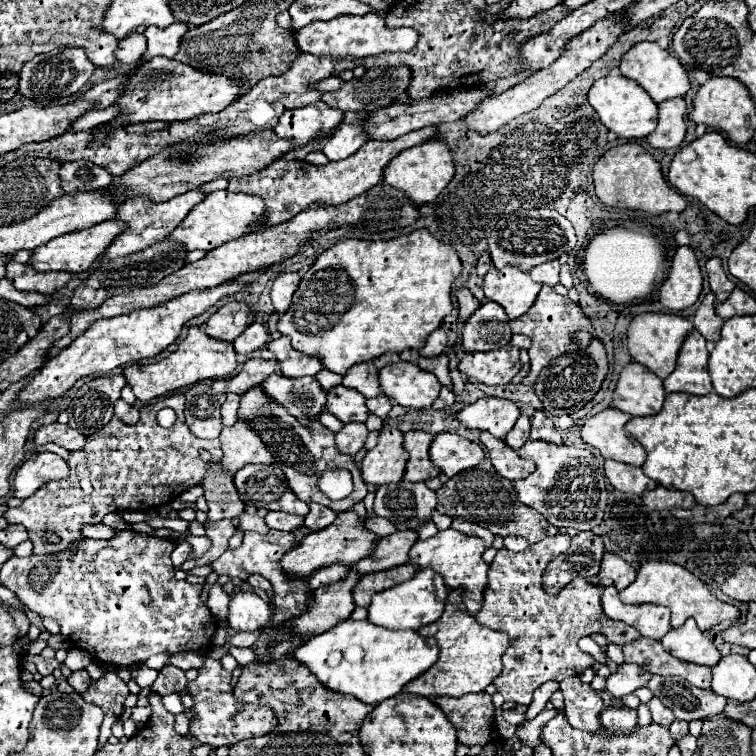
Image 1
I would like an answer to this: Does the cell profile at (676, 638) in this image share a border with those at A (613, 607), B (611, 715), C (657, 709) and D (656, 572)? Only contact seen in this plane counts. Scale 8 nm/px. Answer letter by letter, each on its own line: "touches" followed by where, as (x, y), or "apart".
A: touches (665, 633)
B: apart
C: apart
D: touches (694, 621)

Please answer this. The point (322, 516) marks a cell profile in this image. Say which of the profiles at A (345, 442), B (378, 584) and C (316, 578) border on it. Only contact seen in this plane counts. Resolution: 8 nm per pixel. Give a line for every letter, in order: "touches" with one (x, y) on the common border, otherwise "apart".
A: apart
B: apart
C: apart

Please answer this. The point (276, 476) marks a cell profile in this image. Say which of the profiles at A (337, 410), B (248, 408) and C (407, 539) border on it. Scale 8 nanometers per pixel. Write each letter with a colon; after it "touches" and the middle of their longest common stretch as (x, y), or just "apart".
A: apart
B: touches (289, 485)
C: apart

